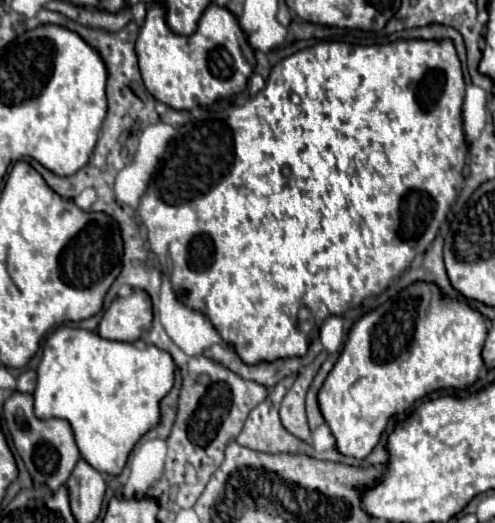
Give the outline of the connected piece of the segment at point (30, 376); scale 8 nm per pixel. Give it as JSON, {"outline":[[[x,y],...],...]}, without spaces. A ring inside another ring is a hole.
{"outline":[[[26,370],[18,376],[18,390],[20,392],[32,392],[36,386],[36,370]]]}

